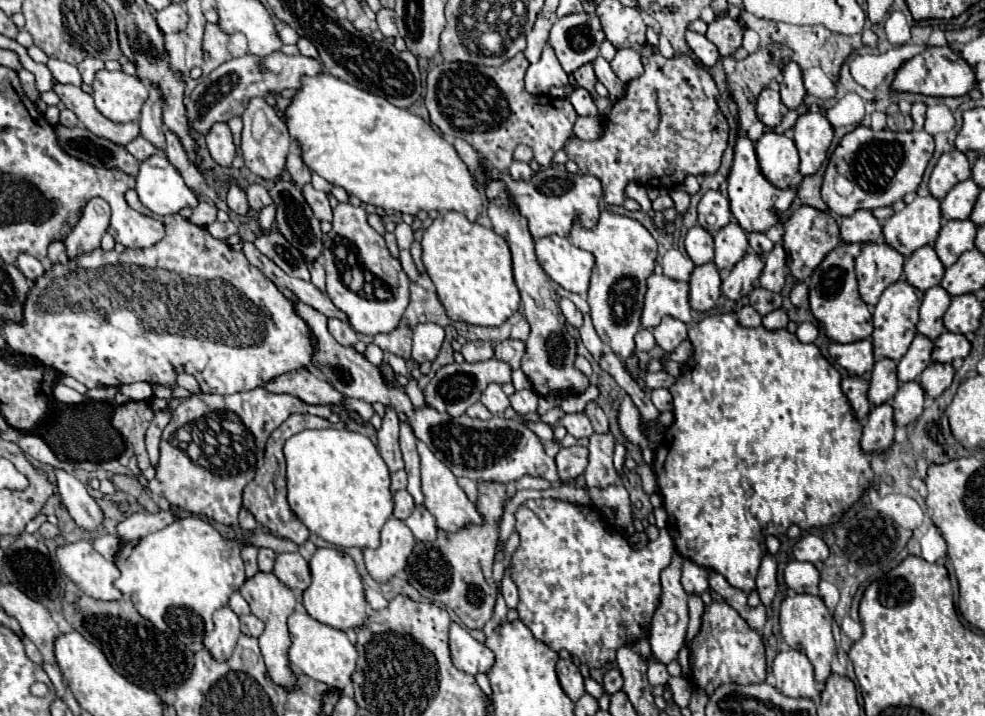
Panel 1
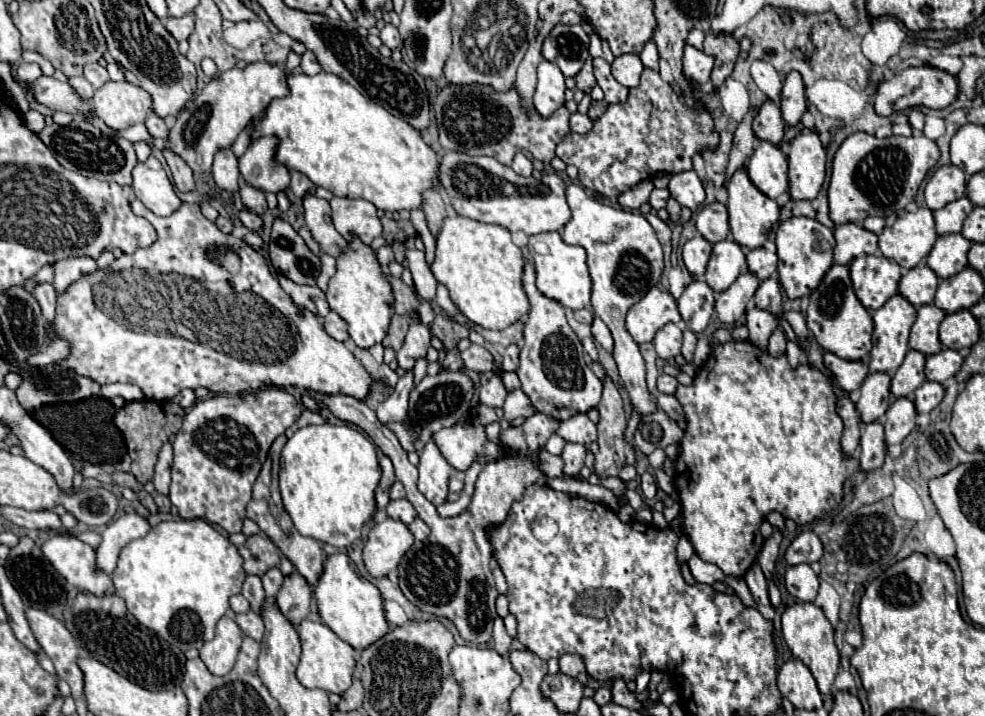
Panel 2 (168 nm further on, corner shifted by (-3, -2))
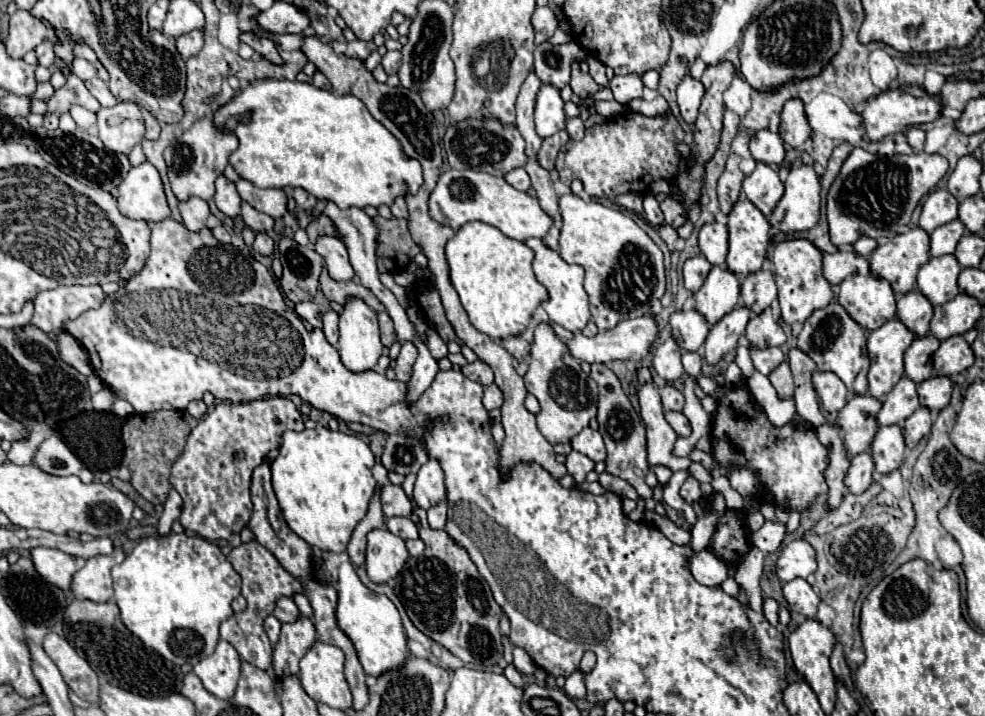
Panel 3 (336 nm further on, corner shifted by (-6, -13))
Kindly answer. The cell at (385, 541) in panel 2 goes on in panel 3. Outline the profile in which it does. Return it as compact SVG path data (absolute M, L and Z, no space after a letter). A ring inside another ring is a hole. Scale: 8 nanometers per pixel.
M386 528L370 530L366 534L366 572L372 582L388 582L396 578L408 560L408 550L400 536L394 536Z

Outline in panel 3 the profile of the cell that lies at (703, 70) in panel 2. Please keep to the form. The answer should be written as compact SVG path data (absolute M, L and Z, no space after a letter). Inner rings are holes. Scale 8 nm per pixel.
M686 74L682 78L678 90L676 90L676 102L678 102L680 114L682 114L682 118L684 118L686 124L694 124L696 122L702 94L704 94L702 82L698 82L690 74Z

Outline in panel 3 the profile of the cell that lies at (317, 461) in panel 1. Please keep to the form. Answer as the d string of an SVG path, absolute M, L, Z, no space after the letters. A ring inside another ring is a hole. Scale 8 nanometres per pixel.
M324 426L284 432L270 472L280 512L290 530L318 550L344 552L354 526L364 518L376 490L376 480L370 472L372 466L372 450L354 434L334 432Z

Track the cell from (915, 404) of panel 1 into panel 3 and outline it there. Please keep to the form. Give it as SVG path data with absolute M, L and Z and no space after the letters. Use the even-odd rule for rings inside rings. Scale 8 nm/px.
M880 426L872 446L870 454L874 460L874 470L878 474L890 474L892 470L900 468L906 454L906 444L902 436L900 426Z

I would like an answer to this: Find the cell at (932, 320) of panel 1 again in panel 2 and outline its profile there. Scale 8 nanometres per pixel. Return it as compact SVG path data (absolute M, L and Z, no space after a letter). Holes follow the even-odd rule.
M921 305L917 309L917 321L911 327L911 339L909 339L909 347L917 349L925 355L937 353L943 345L939 341L939 323L941 319L945 319L945 311L941 311L941 307L937 305Z

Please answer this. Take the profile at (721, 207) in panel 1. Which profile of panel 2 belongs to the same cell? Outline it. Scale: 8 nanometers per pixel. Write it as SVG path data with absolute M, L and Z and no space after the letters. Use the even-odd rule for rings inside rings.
M719 201L701 207L697 213L697 231L709 241L717 243L729 237L729 213L727 207Z

